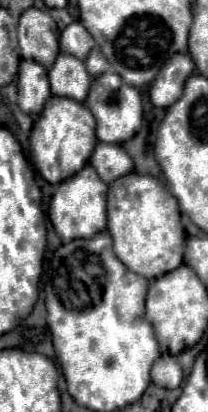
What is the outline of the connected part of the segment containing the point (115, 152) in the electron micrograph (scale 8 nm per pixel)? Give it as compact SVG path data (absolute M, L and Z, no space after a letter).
M97 143L89 165L95 167L97 175L105 183L111 183L133 171L133 159L129 157L129 153L121 145L111 143Z

